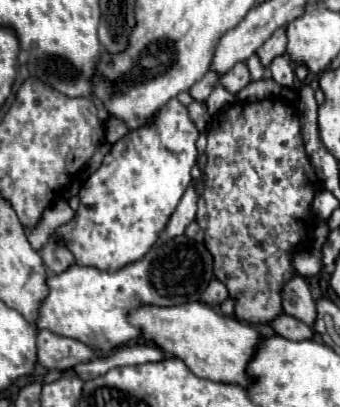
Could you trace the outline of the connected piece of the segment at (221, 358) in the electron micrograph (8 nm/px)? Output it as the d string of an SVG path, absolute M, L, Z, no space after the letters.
M185 303L177 307L143 307L131 313L129 321L143 331L145 339L153 339L163 351L179 357L197 375L217 383L233 383L249 387L253 377L247 375L247 363L253 359L261 335L251 325L235 317L223 317L203 303Z

